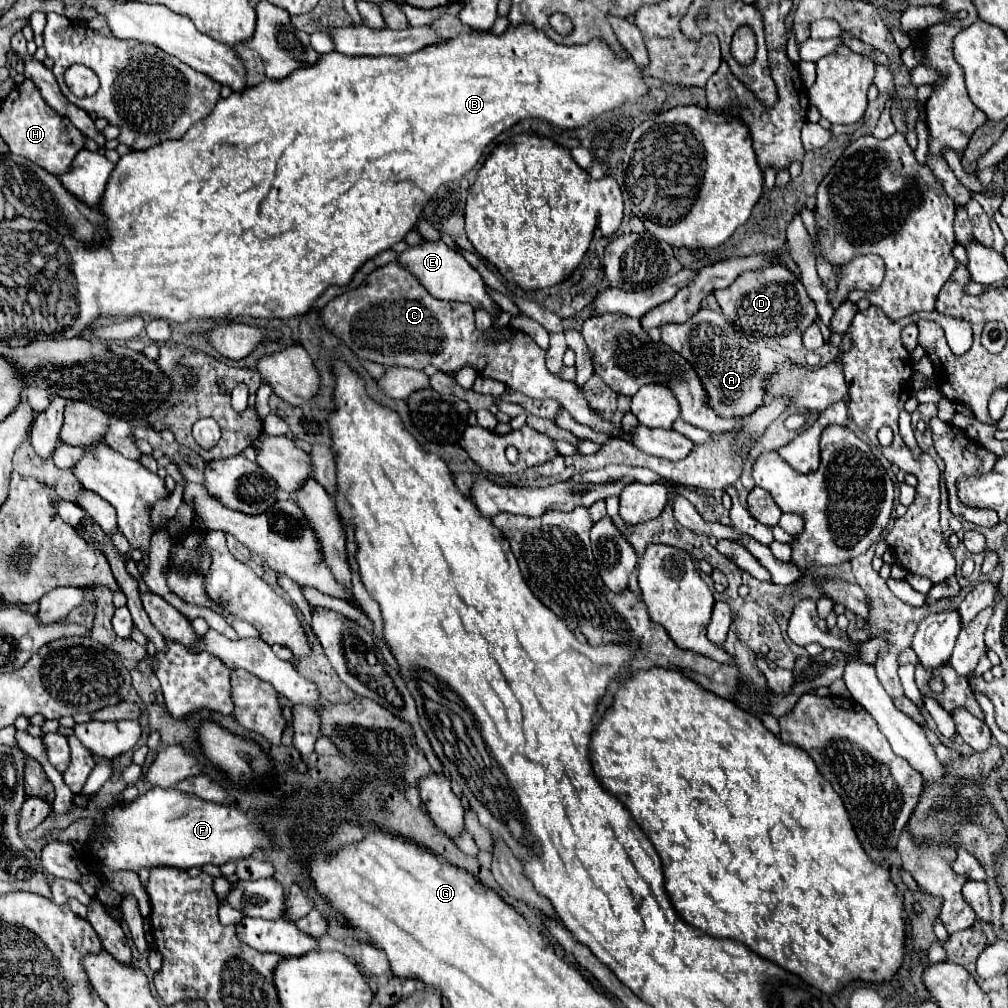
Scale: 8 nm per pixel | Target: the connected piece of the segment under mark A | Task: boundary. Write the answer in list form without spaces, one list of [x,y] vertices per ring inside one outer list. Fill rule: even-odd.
[[[701,308],[699,314],[689,318],[685,324],[665,324],[661,328],[661,340],[691,362],[697,376],[701,376],[699,380],[709,396],[709,406],[721,418],[751,416],[759,406],[763,406],[765,380],[779,364],[795,364],[791,358],[765,344],[749,342],[723,314],[705,308]]]

